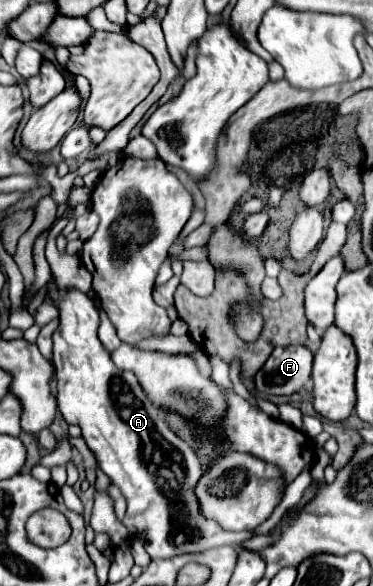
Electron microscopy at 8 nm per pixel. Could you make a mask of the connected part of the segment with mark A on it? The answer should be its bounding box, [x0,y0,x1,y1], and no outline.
[46,283,244,559]

